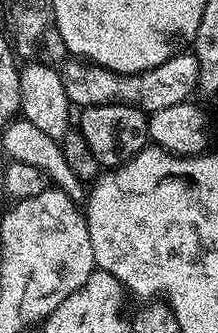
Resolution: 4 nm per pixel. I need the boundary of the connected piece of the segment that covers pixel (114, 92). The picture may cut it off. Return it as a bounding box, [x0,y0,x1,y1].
[61,50,199,114]

